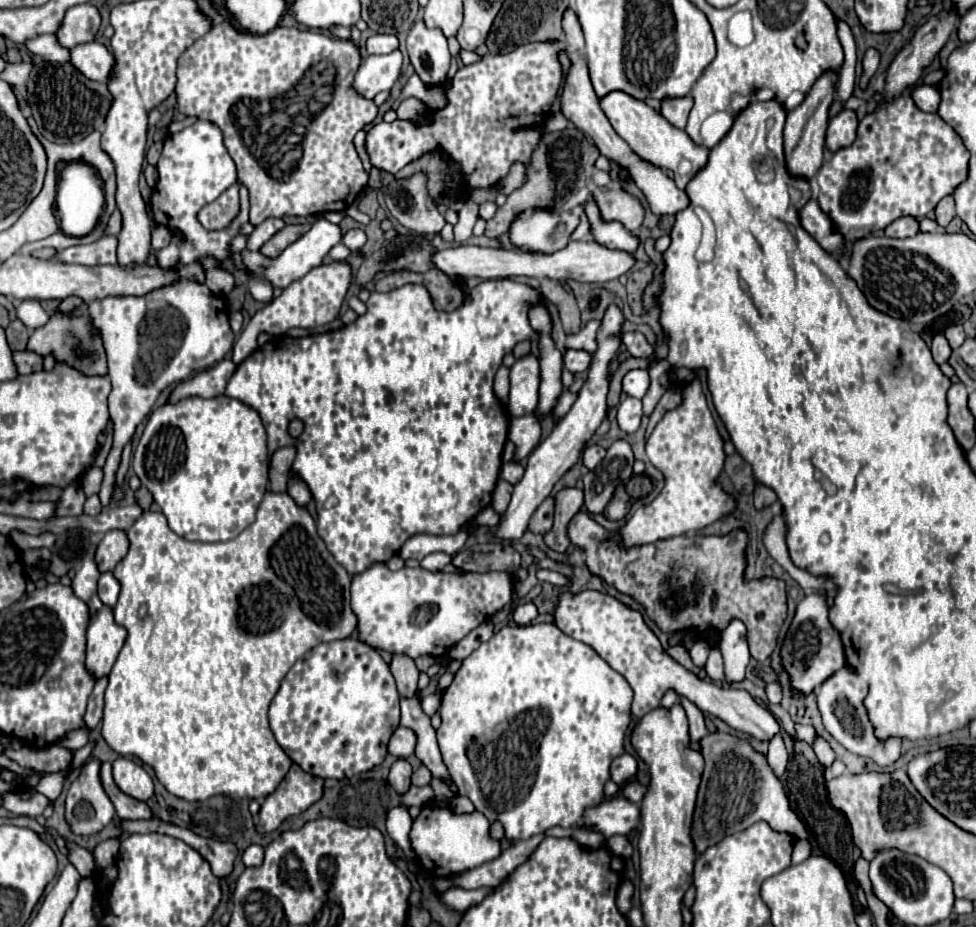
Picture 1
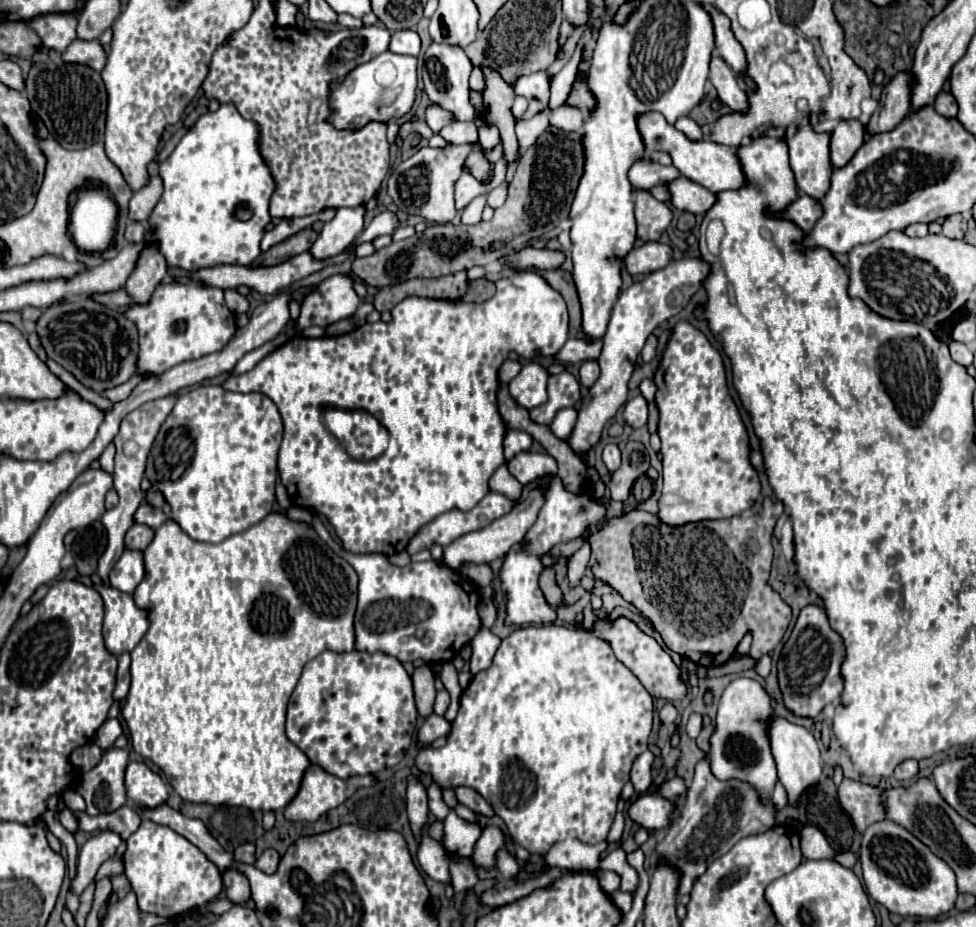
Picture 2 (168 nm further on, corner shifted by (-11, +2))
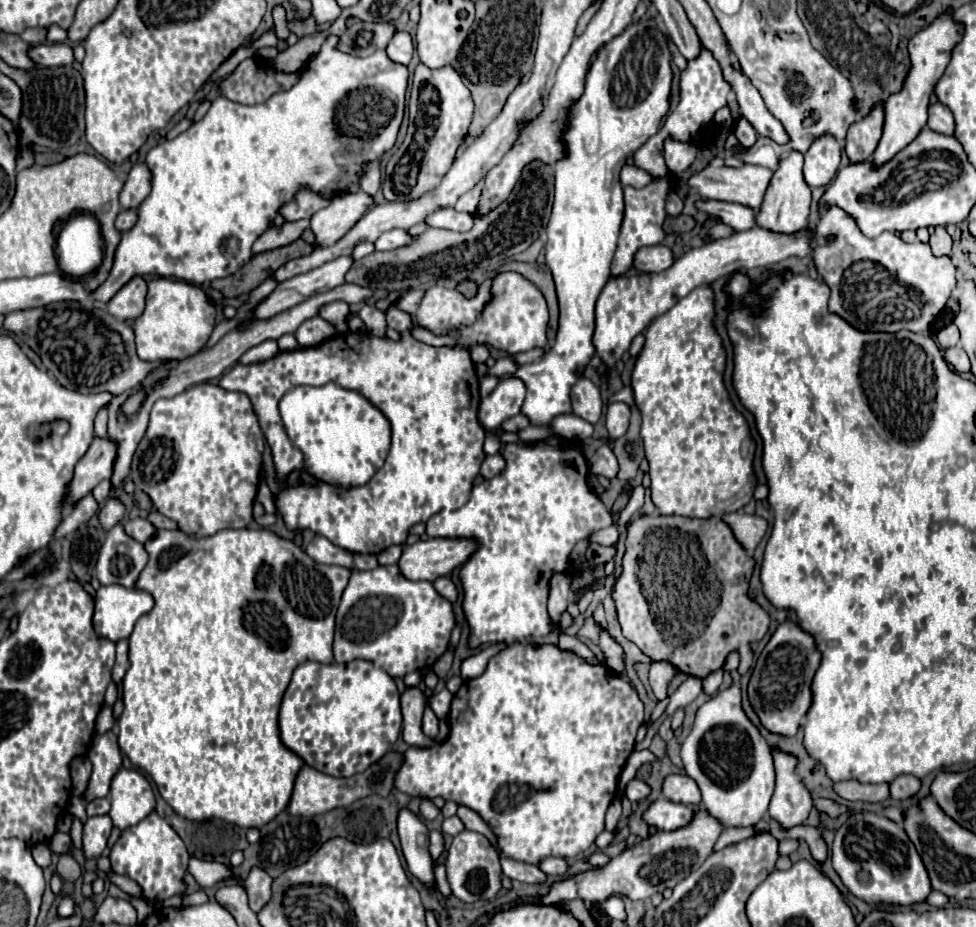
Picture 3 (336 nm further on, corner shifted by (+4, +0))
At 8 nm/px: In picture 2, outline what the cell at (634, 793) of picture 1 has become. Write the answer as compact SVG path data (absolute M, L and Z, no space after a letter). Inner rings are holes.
M673 777L673 779L669 779L667 783L661 785L659 795L663 795L665 799L677 799L679 795L685 797L687 795L687 785L685 785L685 781L681 777Z

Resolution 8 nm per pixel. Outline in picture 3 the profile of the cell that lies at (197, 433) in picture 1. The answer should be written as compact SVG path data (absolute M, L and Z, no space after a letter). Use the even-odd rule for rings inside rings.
M200 383L172 399L158 399L154 403L148 431L132 459L132 481L150 495L162 515L178 523L182 533L202 539L222 529L248 527L260 483L262 457L264 435L248 395L226 391L214 383Z

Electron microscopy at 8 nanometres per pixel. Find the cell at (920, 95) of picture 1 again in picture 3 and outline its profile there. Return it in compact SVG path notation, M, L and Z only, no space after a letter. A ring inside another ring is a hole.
M932 103L928 107L928 127L932 131L952 135L954 133L954 117L952 111L942 103Z

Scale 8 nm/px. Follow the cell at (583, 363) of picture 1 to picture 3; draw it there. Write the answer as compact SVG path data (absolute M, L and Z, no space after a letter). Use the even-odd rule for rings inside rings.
M580 377L572 391L570 391L570 397L572 397L572 411L576 415L580 415L582 419L590 421L590 423L596 423L602 415L602 399L600 399L600 389L586 377Z

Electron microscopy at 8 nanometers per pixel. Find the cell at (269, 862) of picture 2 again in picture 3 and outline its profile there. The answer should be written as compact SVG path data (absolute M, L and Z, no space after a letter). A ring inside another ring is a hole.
M252 867L250 875L244 881L248 893L249 906L252 911L260 911L260 907L270 899L272 877L262 867Z

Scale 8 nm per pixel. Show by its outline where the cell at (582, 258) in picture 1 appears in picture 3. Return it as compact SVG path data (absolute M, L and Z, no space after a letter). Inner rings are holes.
M652 245L652 247L638 249L638 253L634 255L632 267L640 273L658 273L658 271L668 269L672 265L672 261L674 261L674 257L668 247Z

